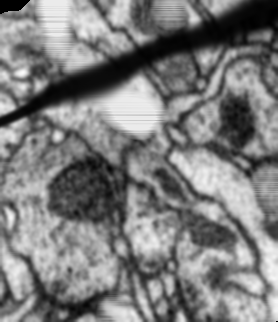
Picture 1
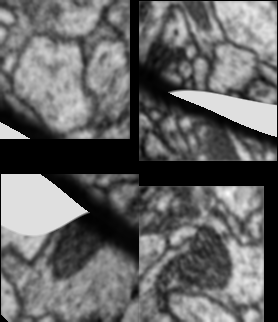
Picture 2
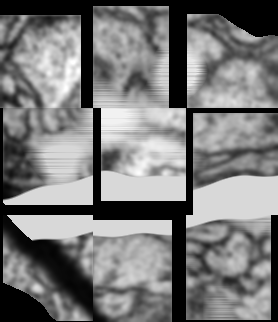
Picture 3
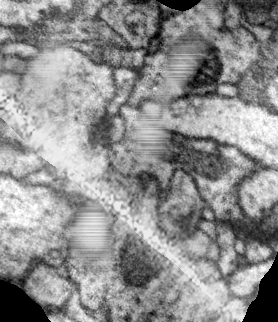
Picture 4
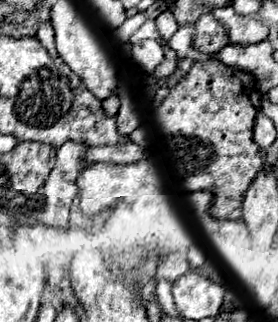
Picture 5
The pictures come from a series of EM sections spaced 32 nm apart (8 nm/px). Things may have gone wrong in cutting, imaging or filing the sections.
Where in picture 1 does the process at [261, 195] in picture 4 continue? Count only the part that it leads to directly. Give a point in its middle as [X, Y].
[251, 282]

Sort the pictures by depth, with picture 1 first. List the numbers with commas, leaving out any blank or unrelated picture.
1, 4, 3, 5, 2

